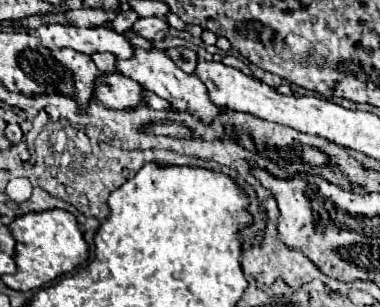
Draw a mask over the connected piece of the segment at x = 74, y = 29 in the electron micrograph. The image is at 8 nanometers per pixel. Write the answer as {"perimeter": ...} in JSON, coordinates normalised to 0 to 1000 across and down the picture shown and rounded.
{"perimeter":[[[129,78],[103,85],[92,98],[108,143],[129,163],[161,163],[161,156],[192,156],[218,176],[245,169],[292,169],[313,189],[345,189],[350,150],[345,137],[297,98],[282,98],[276,85],[255,91],[208,91],[208,85],[166,85],[166,78]]]}

